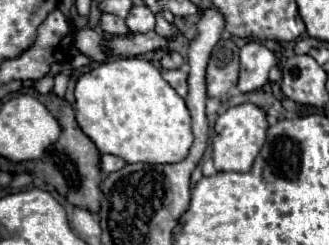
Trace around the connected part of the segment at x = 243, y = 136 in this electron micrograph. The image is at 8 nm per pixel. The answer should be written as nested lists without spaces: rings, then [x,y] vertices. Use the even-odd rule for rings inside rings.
[[[240,104],[240,106],[228,108],[216,120],[216,126],[214,126],[214,138],[212,138],[214,168],[218,172],[248,172],[266,140],[266,130],[268,130],[266,114],[258,106]]]

